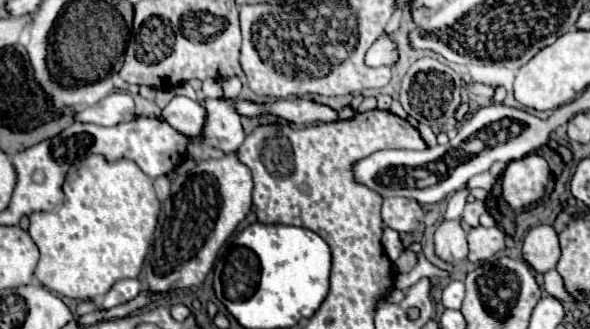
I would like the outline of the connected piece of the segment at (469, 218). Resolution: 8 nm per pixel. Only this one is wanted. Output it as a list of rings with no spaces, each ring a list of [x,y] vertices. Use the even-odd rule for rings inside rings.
[[[474,201],[474,203],[466,203],[466,209],[462,213],[462,221],[468,223],[470,227],[476,227],[478,225],[478,217],[482,215],[484,211],[484,203],[482,201]]]

